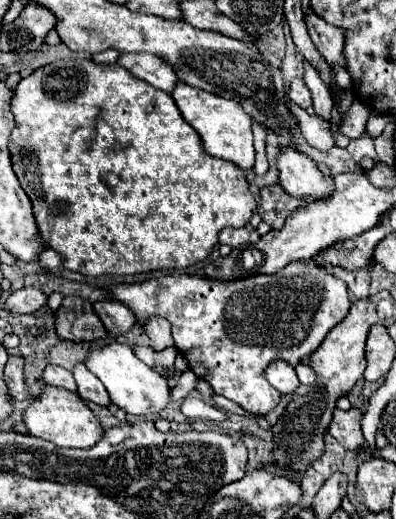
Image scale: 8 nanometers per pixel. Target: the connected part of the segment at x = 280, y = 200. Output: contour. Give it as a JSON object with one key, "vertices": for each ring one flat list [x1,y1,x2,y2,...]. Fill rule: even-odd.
{"vertices":[[278,184,260,188,260,202,258,202,258,214,270,228,280,228,284,224,284,218,296,208,302,206,306,200,296,200,280,190]]}

